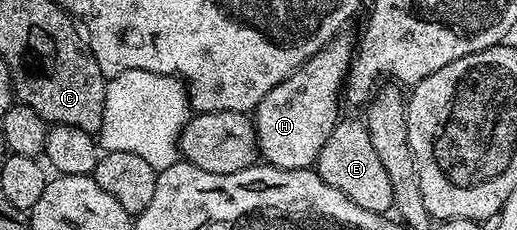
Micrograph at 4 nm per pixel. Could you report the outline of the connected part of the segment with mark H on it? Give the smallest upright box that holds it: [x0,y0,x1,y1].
[252,34,355,170]

